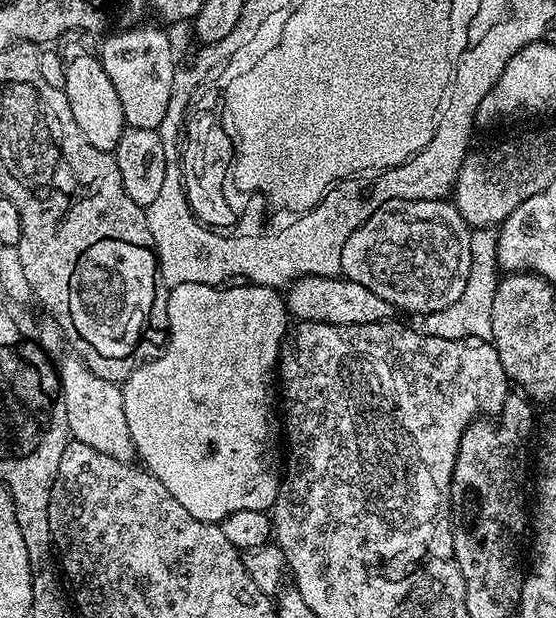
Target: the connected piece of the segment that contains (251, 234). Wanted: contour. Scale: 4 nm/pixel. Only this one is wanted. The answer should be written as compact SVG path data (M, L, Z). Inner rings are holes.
M197 133L192 136L191 141L186 145L188 155L167 155L168 173L173 181L166 181L161 190L161 195L155 197L155 201L151 201L151 205L147 208L149 224L151 225L151 237L153 238L153 246L157 249L157 266L164 278L167 280L170 288L178 287L184 283L208 283L210 285L221 285L226 281L233 281L236 275L242 275L242 280L248 281L250 284L259 287L271 287L274 289L281 288L280 286L292 284L293 280L300 279L302 275L341 275L341 262L343 261L343 245L347 245L347 237L351 237L351 233L355 233L355 229L359 229L359 225L363 225L363 221L369 216L374 216L375 213L383 211L391 202L396 202L398 199L403 200L433 200L445 199L453 190L453 182L457 179L460 167L457 165L457 143L435 143L435 141L445 141L445 135L436 135L437 139L431 137L431 141L421 152L413 155L407 162L401 163L399 166L395 163L388 163L384 166L379 166L378 169L374 166L357 167L357 171L345 171L345 175L337 175L337 179L329 179L322 191L318 192L316 202L313 202L305 208L296 208L291 212L290 221L286 227L281 227L278 231L269 231L271 219L268 214L261 219L236 219L233 220L233 205L229 205L227 199L227 185L229 183L240 183L241 174L239 173L239 152L240 142L235 137L229 139L217 139L221 137L210 137L205 133ZM188 177L193 178L193 187L189 187L184 191L179 184L173 183L177 181L185 181Z

